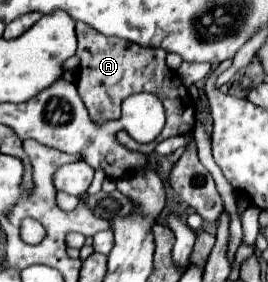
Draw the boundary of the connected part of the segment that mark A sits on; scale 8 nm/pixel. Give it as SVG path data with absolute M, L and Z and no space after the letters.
M77 22L77 42L79 42L79 46L77 46L75 54L79 56L79 68L75 70L77 72L75 86L77 86L79 96L81 96L93 122L103 124L107 120L117 120L121 116L121 100L135 92L151 92L163 102L165 116L167 116L163 132L151 144L139 144L127 132L117 132L115 138L121 146L125 146L127 150L141 152L141 154L151 154L155 150L155 146L159 142L163 142L165 138L193 130L195 102L189 96L183 82L179 80L177 72L167 68L167 64L165 64L167 52L165 50L141 48L141 46L135 46L133 42L123 42L121 38L103 36L95 28L91 28L83 22Z

